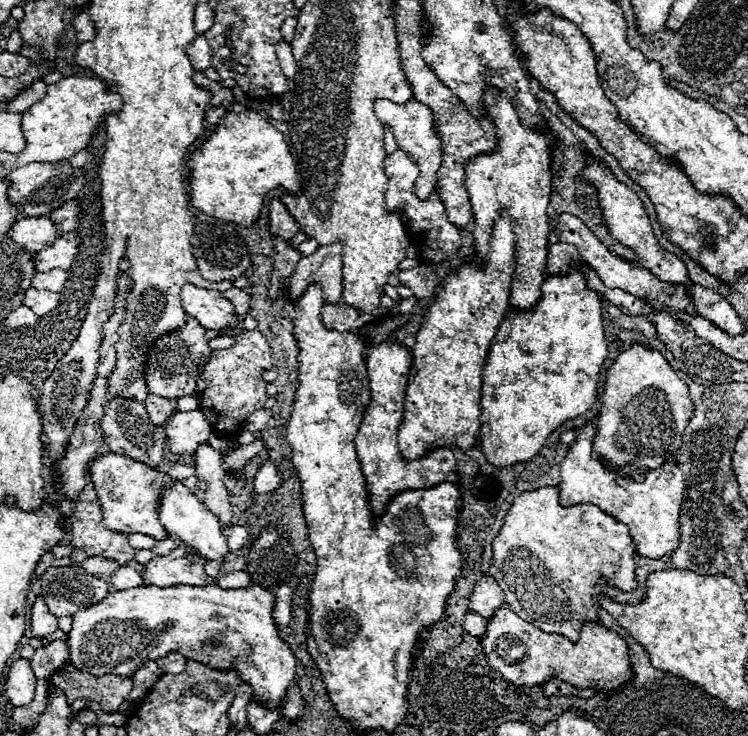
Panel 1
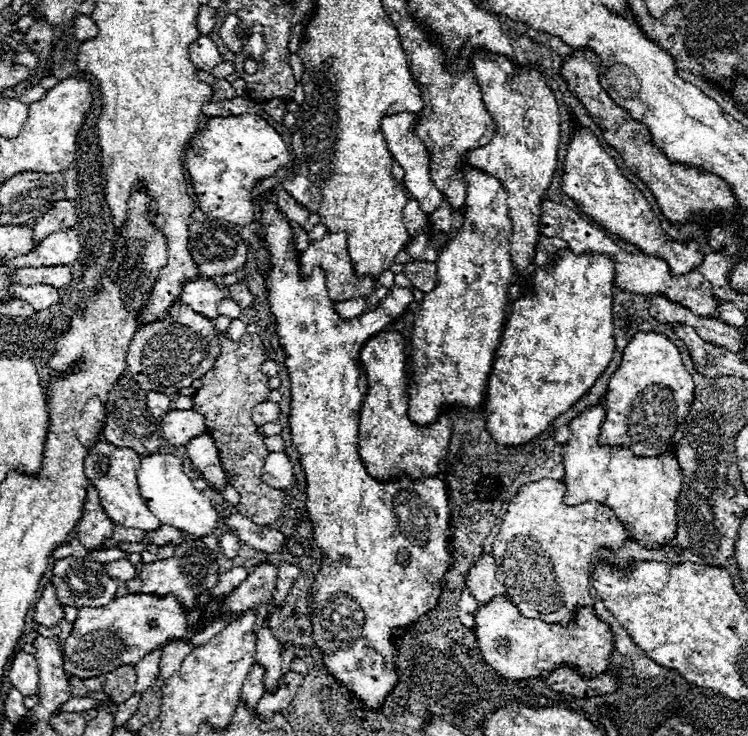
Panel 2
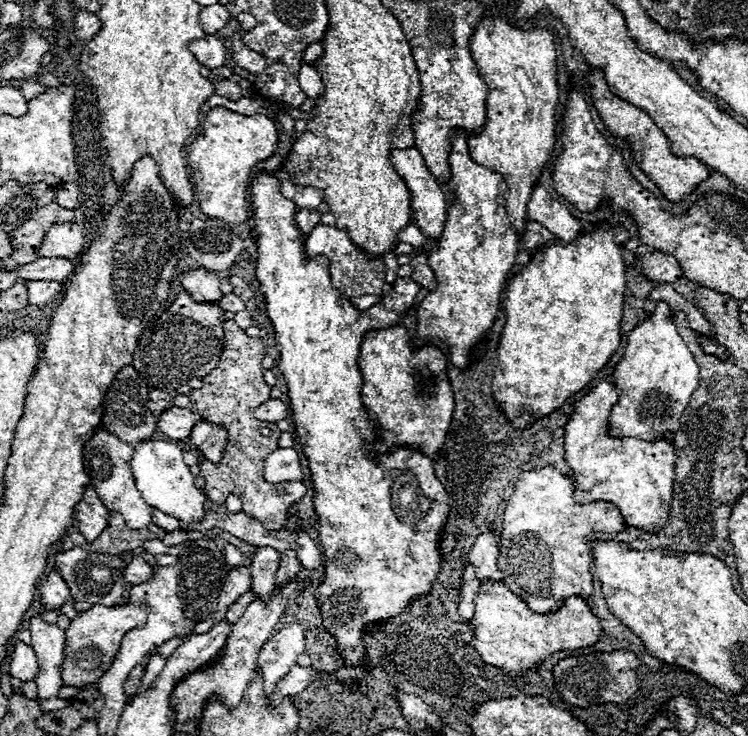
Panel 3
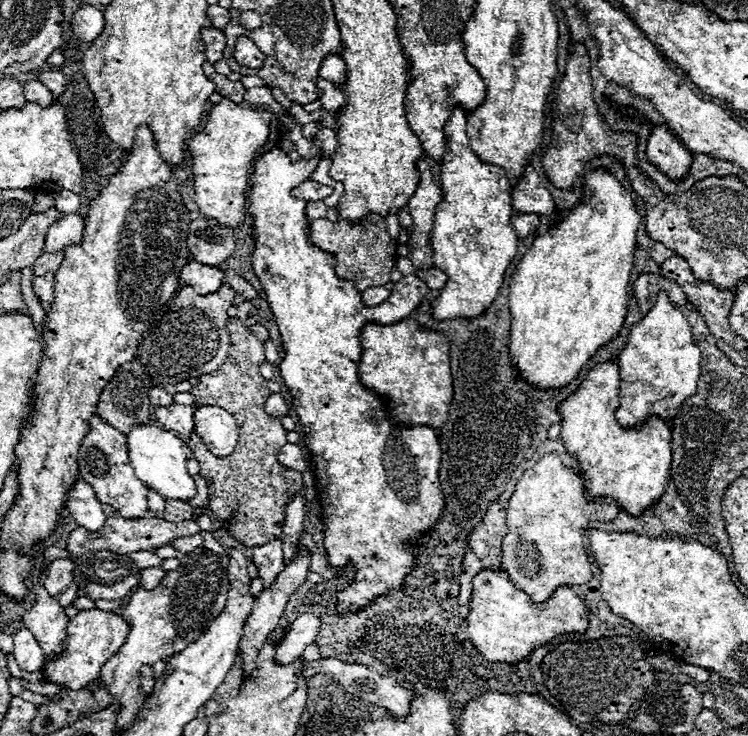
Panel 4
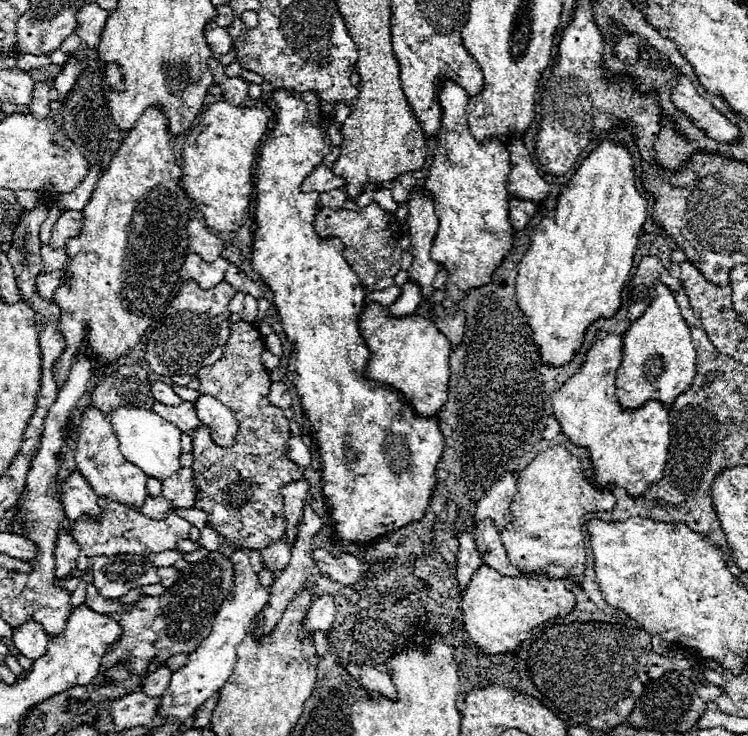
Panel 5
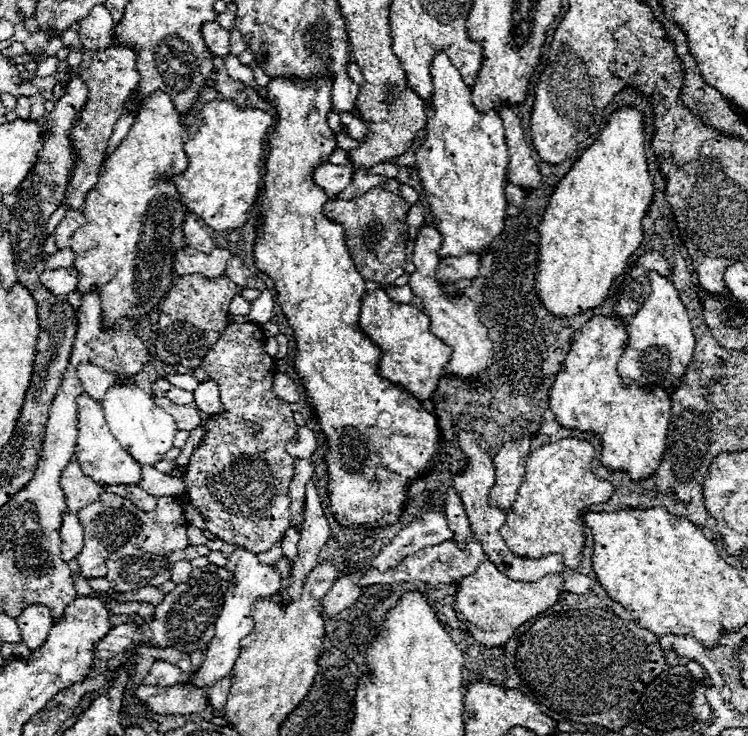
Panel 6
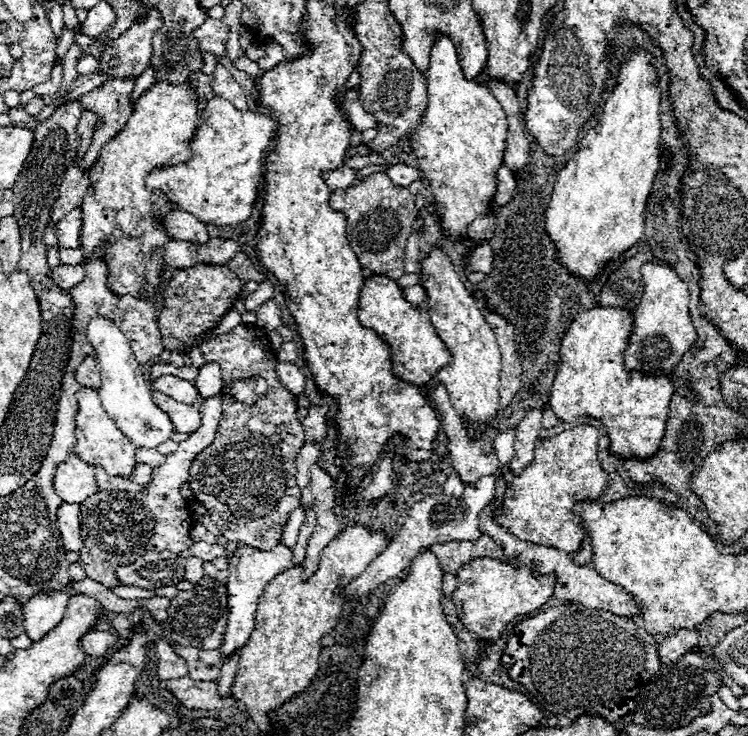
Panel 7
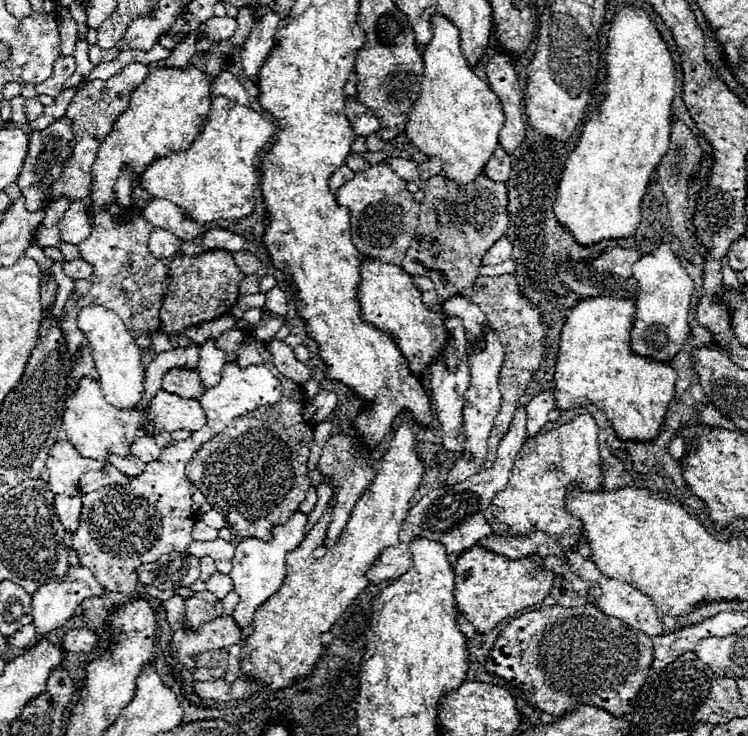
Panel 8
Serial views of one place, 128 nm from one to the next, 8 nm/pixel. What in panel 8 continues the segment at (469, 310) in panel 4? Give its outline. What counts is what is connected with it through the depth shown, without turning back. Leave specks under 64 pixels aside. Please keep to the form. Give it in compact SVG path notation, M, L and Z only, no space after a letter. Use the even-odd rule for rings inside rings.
M434 16L430 24L432 40L422 52L422 90L418 102L408 114L406 136L410 144L428 158L438 156L442 160L444 178L450 178L462 188L468 182L474 182L484 172L486 162L492 158L498 146L498 134L504 126L504 110L490 86L468 68L460 48L458 28L444 16Z

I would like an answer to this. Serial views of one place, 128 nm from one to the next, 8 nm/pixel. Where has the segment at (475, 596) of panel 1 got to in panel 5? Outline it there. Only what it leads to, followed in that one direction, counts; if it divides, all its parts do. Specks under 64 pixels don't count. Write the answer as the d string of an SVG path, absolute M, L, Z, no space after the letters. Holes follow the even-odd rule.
M508 472L506 476L502 476L490 490L484 492L484 496L478 502L476 508L476 524L490 518L494 522L494 526L504 532L504 528L510 524L510 504L512 504L512 496L516 494L516 482L518 476Z

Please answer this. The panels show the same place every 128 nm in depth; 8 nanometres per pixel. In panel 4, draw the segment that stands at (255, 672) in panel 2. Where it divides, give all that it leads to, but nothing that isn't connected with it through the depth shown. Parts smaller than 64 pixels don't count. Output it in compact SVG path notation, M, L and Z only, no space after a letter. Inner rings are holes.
M310 612L308 614L300 614L286 628L286 636L276 644L274 660L280 666L286 666L286 664L294 662L296 658L300 658L304 648L314 642L318 628L320 628L320 618L318 616L314 616Z

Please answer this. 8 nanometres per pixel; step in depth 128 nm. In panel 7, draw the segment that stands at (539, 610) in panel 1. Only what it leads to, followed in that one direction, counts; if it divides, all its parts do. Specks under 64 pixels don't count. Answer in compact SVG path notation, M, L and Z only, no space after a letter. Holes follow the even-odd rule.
M576 426L554 438L538 440L534 448L534 458L520 476L504 474L506 494L504 494L504 514L496 516L498 526L506 528L520 540L564 550L566 554L576 554L584 540L582 520L572 512L576 502L598 500L608 484L608 474L602 470L598 456L598 432L592 426Z

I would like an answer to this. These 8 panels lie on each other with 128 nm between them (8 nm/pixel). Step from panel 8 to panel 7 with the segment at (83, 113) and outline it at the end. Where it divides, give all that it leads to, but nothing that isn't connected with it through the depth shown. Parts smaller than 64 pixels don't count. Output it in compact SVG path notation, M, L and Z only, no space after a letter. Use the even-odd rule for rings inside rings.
M136 78L130 80L108 80L106 84L94 88L86 96L82 96L84 110L94 110L102 118L96 126L90 150L82 160L82 168L90 168L98 158L102 146L112 140L128 122L132 114L130 106L130 92L134 88Z

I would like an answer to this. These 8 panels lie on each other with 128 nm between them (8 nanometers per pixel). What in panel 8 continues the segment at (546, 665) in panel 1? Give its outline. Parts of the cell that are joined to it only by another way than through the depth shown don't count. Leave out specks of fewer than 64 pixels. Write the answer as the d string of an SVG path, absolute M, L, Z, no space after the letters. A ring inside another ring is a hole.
M472 546L454 562L456 608L476 626L476 632L480 634L492 632L498 622L514 612L542 602L550 594L552 582L554 572L544 568L540 556L508 560L498 554L488 554L488 550L482 550L480 546Z

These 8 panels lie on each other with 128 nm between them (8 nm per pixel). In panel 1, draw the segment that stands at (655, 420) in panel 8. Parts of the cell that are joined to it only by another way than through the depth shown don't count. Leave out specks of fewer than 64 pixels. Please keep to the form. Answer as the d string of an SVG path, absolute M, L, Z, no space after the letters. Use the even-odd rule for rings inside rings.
M584 426L578 428L578 436L576 440L570 444L570 452L564 458L562 466L560 466L560 478L562 482L558 484L560 490L560 504L562 506L576 506L576 504L594 504L600 510L604 510L606 514L610 514L612 518L618 518L618 522L626 524L630 528L630 538L634 542L634 548L640 556L658 560L664 558L668 554L672 554L678 548L678 538L680 538L680 524L678 524L678 516L680 516L680 506L682 506L682 494L684 494L684 474L676 464L662 464L656 470L650 470L642 482L632 482L628 478L620 478L614 470L610 470L608 466L604 466L600 460L592 458L592 438L594 438L596 430L594 426Z

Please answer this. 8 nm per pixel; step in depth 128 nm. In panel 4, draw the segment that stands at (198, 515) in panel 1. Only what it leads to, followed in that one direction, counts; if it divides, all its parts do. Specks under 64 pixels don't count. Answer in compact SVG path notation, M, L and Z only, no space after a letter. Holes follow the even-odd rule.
M142 424L128 432L126 442L128 442L130 464L134 466L136 478L142 480L146 488L154 490L164 500L188 502L190 498L196 496L196 484L186 470L188 458L184 454L184 442L178 440L170 430L164 430L162 426Z

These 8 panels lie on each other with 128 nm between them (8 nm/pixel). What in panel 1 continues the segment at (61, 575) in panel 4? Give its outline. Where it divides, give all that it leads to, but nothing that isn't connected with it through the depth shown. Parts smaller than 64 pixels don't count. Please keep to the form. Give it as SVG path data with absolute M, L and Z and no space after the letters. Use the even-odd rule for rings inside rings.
M36 598L34 606L32 606L32 636L36 638L46 638L50 634L54 634L58 630L58 622L56 622L56 616L52 616L48 612L48 608L44 606L44 600L42 598Z

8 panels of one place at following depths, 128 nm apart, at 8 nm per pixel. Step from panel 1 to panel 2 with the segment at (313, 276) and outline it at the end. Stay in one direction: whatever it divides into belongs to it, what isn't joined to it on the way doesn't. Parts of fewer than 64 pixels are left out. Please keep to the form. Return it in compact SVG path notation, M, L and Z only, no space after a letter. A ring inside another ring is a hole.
M326 234L322 240L318 242L312 242L308 246L308 250L304 250L300 254L300 276L302 278L308 278L308 274L316 268L316 266L322 266L324 274L326 274L326 280L328 280L328 296L334 300L334 302L342 302L342 300L350 300L350 298L366 298L374 292L376 288L376 282L370 280L370 278L362 278L358 280L352 272L352 262L348 258L348 250L346 250L346 234Z

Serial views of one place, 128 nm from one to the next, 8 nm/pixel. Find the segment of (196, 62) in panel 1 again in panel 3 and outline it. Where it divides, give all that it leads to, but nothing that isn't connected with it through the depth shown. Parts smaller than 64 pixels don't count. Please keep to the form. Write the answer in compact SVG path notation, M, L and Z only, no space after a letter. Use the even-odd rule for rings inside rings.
M206 34L202 40L190 42L190 52L194 54L194 58L202 66L206 66L210 70L220 68L226 62L226 50L224 50L222 42L214 34Z

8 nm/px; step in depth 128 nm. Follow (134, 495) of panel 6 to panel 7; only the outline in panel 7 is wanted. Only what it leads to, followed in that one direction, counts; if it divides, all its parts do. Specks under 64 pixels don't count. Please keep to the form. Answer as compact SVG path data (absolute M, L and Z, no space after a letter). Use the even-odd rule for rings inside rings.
M96 468L96 484L100 490L124 490L124 492L136 492L136 484L126 478L110 478L104 474L102 468Z

